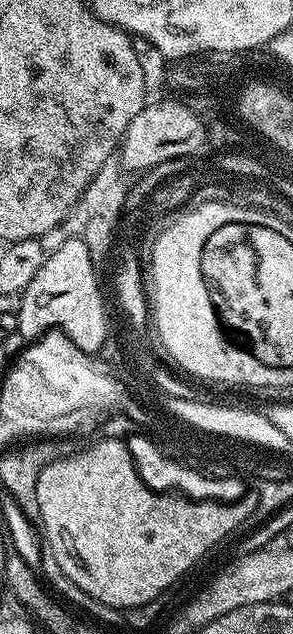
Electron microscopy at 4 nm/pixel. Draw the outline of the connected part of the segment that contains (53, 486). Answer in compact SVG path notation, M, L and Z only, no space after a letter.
M103 437L100 440L100 443L95 443L92 447L85 448L84 451L83 448L76 450L74 455L67 455L64 459L53 461L53 465L47 465L45 469L41 469L41 477L37 477L37 505L41 509L41 535L45 540L45 547L50 558L55 559L57 565L61 565L63 578L73 581L73 585L77 585L85 593L89 593L89 597L93 597L110 607L120 609L145 605L149 601L160 598L164 594L162 591L169 590L206 551L213 550L226 535L231 535L239 526L244 526L247 523L249 513L255 508L255 495L252 490L247 489L239 500L211 502L209 500L198 501L197 499L180 497L175 493L154 491L149 485L145 485L145 481L139 476L134 461L131 459L130 451L123 439Z

